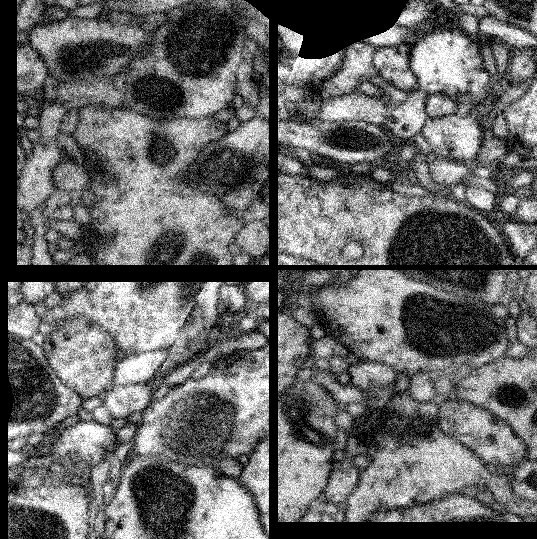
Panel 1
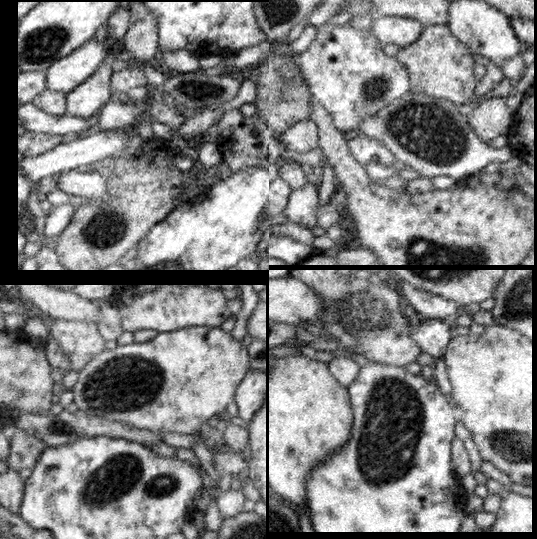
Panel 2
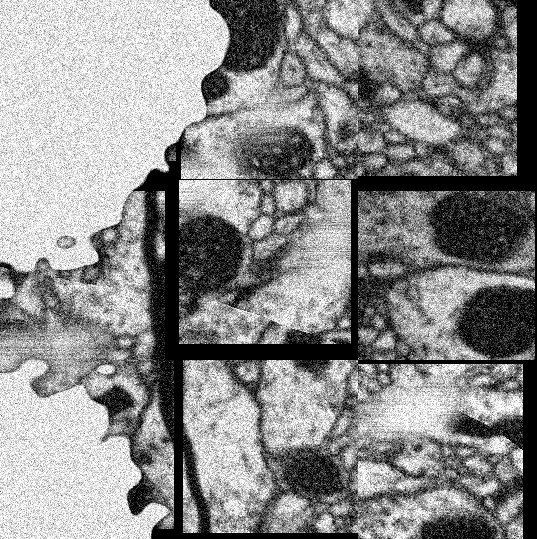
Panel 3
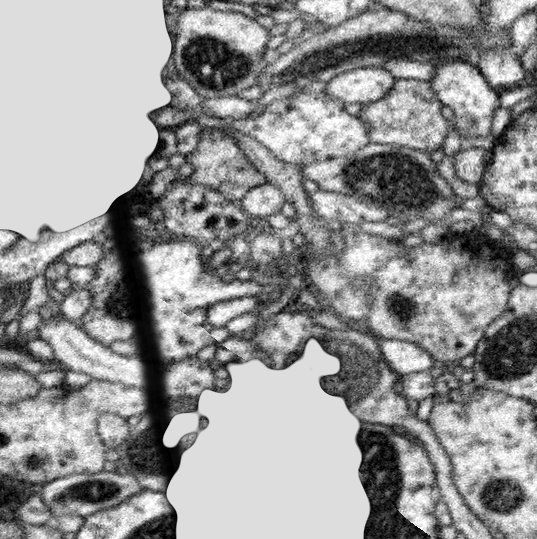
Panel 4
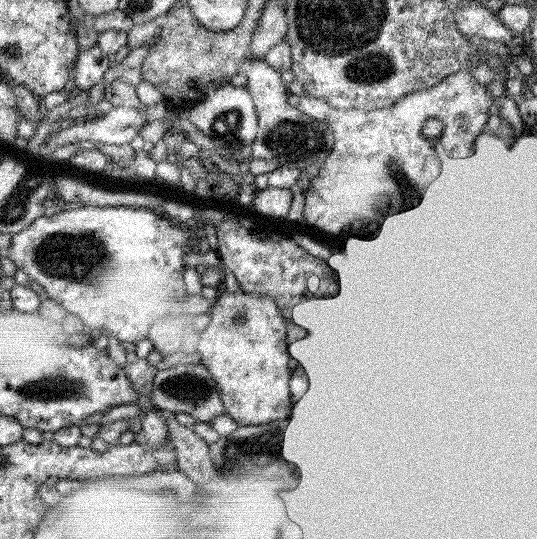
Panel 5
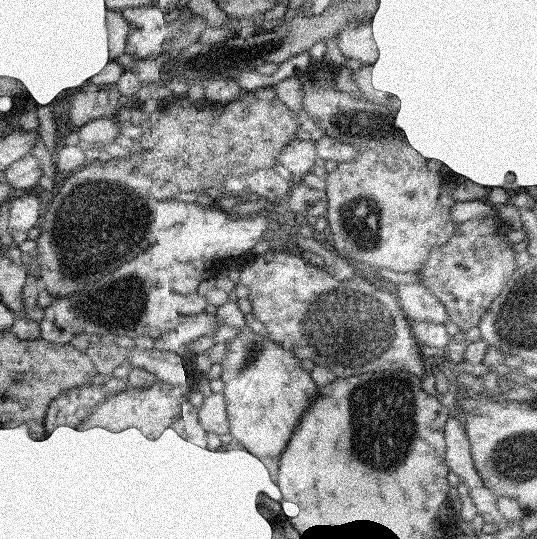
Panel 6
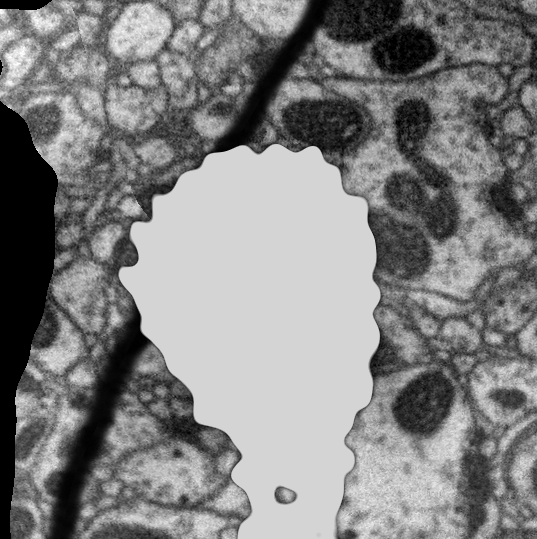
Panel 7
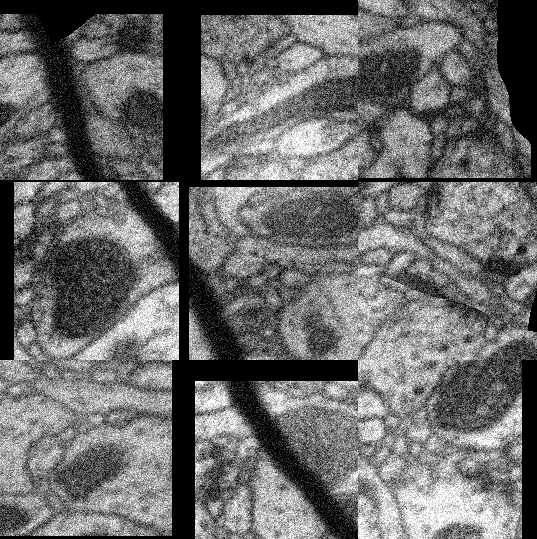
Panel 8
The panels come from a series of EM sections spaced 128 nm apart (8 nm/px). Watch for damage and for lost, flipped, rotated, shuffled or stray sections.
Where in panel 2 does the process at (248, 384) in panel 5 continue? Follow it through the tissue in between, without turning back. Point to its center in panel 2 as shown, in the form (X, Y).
(301, 415)

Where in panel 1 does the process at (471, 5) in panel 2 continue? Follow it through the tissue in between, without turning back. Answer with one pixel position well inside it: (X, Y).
(34, 185)

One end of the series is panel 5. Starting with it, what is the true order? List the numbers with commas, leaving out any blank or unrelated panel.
5, 3, 7, 1, 6, 8, 4, 2

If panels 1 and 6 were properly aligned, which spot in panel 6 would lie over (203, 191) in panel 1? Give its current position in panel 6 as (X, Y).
(355, 136)

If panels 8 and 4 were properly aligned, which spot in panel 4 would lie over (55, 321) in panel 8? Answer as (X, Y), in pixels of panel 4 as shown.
(106, 299)

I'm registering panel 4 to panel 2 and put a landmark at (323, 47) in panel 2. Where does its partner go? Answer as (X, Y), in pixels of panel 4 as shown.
(286, 105)

